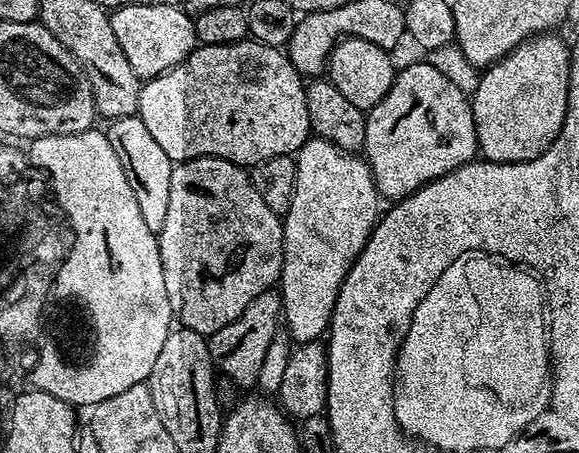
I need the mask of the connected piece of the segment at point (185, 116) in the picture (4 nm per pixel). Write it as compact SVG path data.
M245 38L236 44L200 44L182 63L171 68L166 74L156 76L153 80L143 81L138 114L142 118L146 130L150 130L150 135L158 142L158 146L162 146L162 150L166 150L166 154L174 162L193 160L199 156L217 156L241 166L251 166L266 158L293 155L299 152L300 147L308 141L312 127L310 118L306 114L305 87L305 81L299 70L288 61L287 55L279 48L271 48L251 38Z

